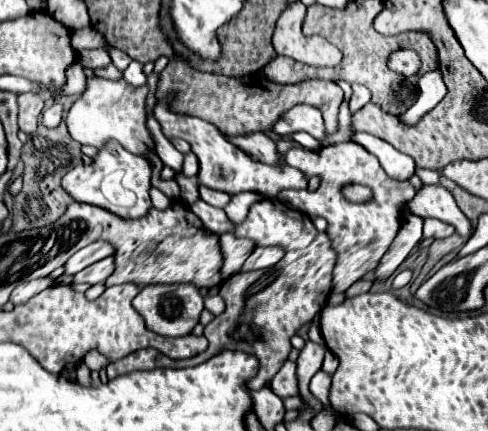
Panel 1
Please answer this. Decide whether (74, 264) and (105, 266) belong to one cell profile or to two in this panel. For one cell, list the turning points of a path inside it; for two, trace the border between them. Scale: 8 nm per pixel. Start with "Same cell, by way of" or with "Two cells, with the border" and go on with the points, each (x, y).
Two cells, with the border (74, 276), (79, 271), (93, 265), (93, 263), (98, 263), (105, 257), (114, 256)

